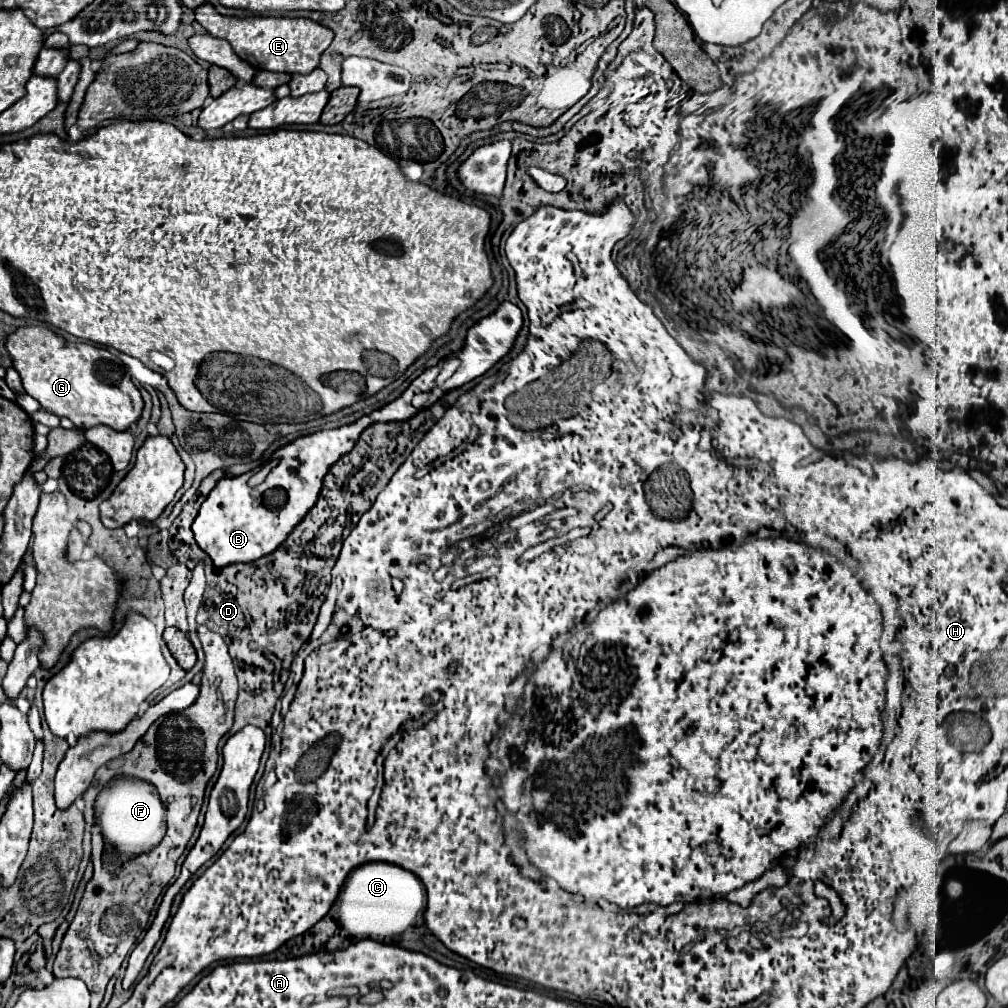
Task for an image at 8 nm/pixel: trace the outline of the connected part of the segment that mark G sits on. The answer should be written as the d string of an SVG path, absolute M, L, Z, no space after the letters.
M45 325L19 327L9 335L5 347L13 357L13 367L19 371L25 391L35 397L43 409L71 419L77 429L85 431L107 425L113 431L125 431L141 417L143 399L139 389L127 375L121 359L105 347L65 341Z

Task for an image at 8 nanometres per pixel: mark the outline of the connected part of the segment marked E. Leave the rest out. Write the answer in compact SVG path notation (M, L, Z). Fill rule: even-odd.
M211 3L197 7L197 23L201 23L213 37L227 39L233 51L251 63L259 71L287 71L287 73L309 73L319 67L321 53L331 45L333 31L311 21L291 17L225 17L215 13Z

